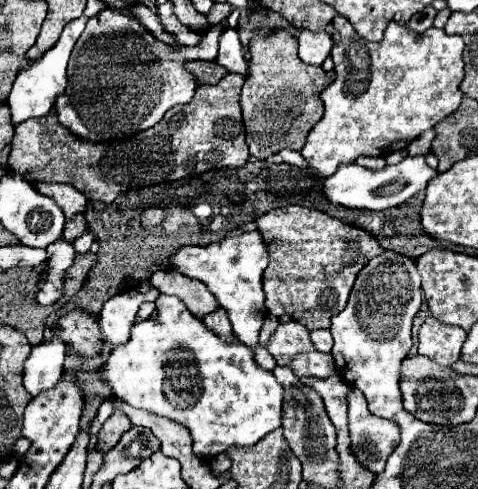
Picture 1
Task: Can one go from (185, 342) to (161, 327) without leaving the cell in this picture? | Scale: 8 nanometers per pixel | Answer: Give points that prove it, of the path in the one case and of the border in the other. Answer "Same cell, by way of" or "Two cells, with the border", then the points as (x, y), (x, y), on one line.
Same cell, by way of (172, 335)

